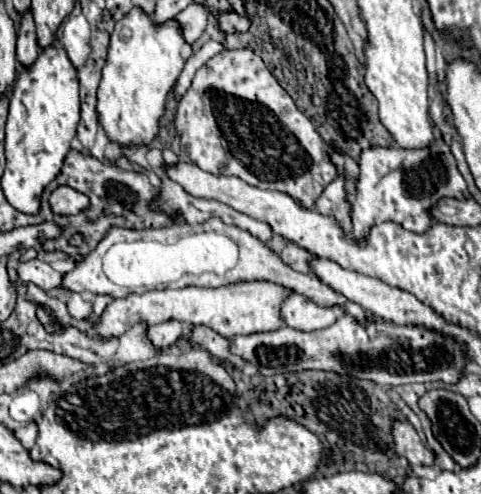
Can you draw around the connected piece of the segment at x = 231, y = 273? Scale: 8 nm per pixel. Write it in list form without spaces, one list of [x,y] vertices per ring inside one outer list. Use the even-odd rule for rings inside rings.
[[[209,219],[205,223],[189,225],[175,223],[163,229],[123,229],[111,227],[105,239],[81,261],[73,271],[63,275],[61,287],[67,291],[89,291],[95,295],[109,295],[113,299],[127,297],[131,293],[145,293],[153,289],[179,289],[187,285],[197,287],[221,287],[237,281],[273,281],[295,293],[313,299],[319,305],[345,305],[345,311],[357,319],[371,319],[371,313],[355,303],[349,303],[341,293],[333,291],[313,275],[303,275],[287,267],[277,253],[265,247],[263,241],[251,233],[225,225],[221,219]],[[225,241],[231,241],[231,249],[225,249]]]

